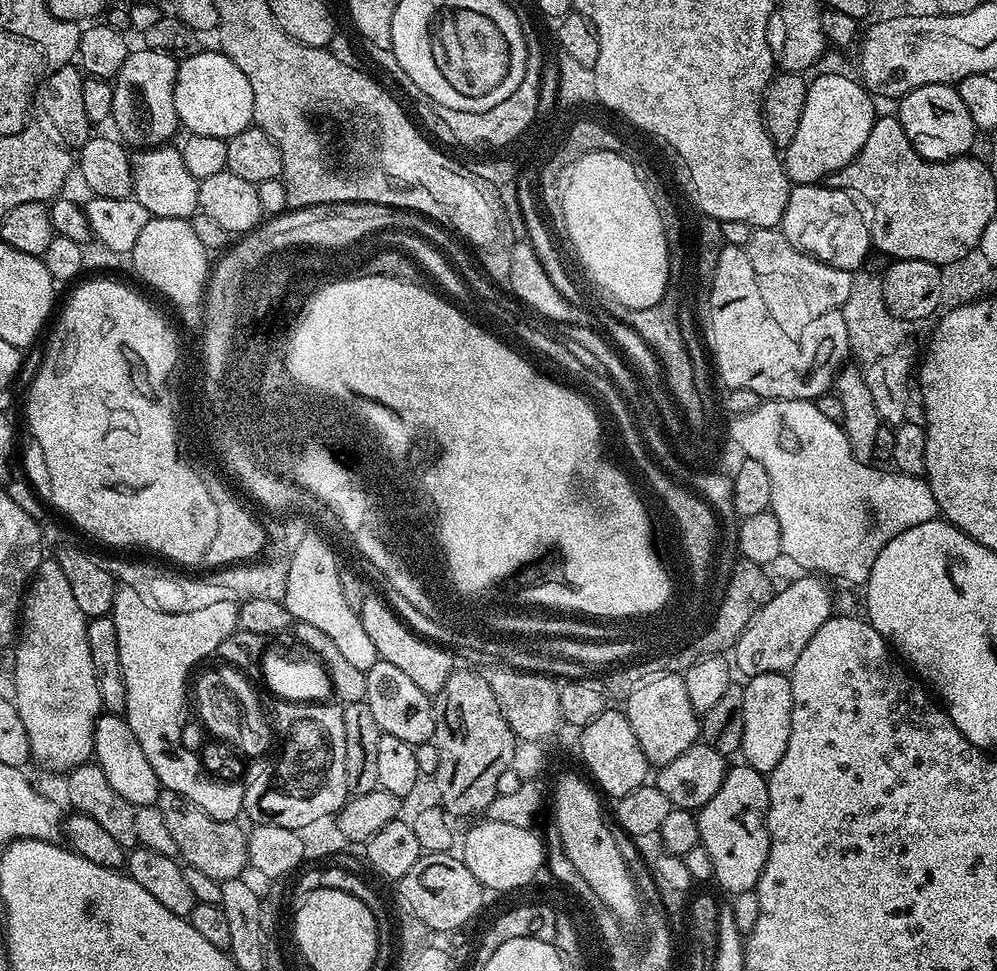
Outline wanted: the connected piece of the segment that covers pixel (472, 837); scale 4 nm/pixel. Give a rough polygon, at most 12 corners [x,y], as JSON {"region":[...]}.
{"region":[[481,819],[464,865],[485,889],[524,888],[546,864],[532,828]]}

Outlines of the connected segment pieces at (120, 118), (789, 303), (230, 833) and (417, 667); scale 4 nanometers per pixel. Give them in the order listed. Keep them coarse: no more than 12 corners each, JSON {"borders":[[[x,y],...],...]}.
{"borders":[[[141,47],[114,78],[111,123],[136,150],[181,127],[178,61]],[[775,228],[744,253],[768,319],[798,334],[840,310],[854,276]],[[173,792],[158,807],[179,859],[221,882],[245,875],[248,837]],[[379,595],[359,614],[377,657],[439,696],[453,653],[413,631]]]}

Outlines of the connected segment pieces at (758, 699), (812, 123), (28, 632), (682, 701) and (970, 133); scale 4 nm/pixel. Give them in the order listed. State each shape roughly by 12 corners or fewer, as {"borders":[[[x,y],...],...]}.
{"borders":[[[792,681],[743,685],[743,763],[772,772],[790,742]],[[811,77],[783,149],[793,185],[819,184],[866,146],[878,109],[859,79]],[[54,558],[22,604],[15,705],[67,773],[102,705],[88,620]],[[661,671],[622,711],[649,765],[701,739],[679,671]],[[953,85],[899,97],[902,130],[922,158],[973,151],[974,118]]]}

